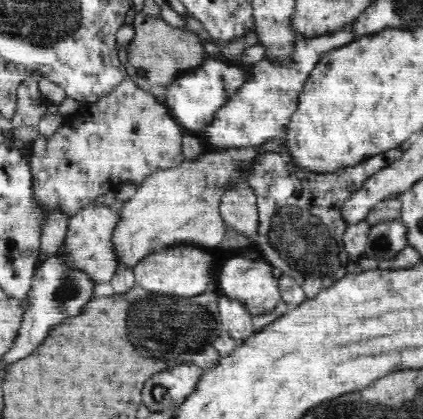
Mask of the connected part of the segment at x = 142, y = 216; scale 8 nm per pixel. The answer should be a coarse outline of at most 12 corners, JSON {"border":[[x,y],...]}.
{"border":[[262,146],[149,175],[121,210],[121,263],[218,246],[222,203]]}

